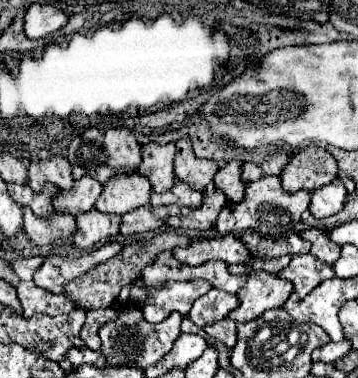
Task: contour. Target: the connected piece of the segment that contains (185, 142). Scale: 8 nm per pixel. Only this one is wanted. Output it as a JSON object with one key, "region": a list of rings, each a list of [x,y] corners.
{"region":[[[185,136],[177,142],[177,156],[175,156],[175,176],[189,184],[193,190],[203,192],[211,182],[219,164],[215,160],[197,158],[191,146],[191,138]]]}

